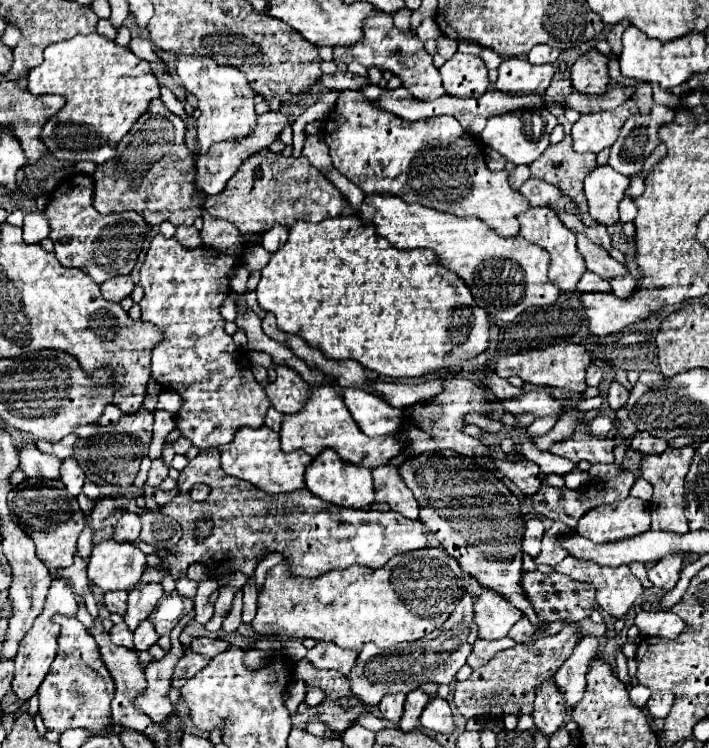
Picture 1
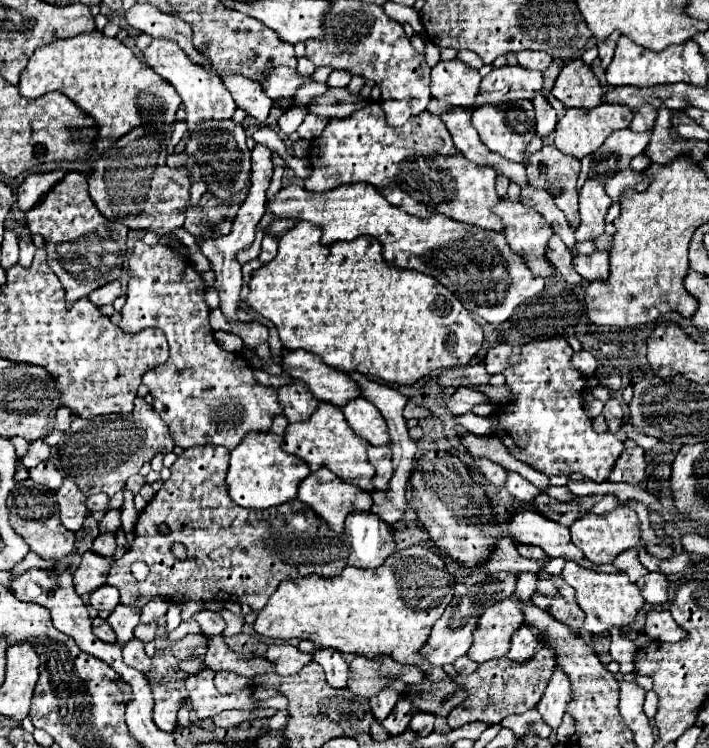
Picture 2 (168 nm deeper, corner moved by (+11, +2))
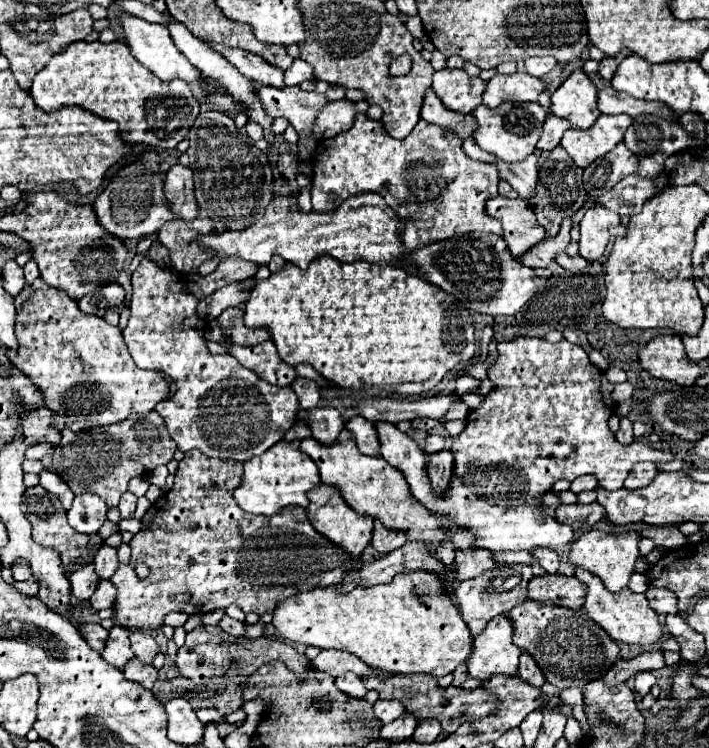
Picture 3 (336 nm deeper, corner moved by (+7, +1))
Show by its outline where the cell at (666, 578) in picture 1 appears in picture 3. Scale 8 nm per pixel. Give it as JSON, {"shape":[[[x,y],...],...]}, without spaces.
{"shape":[[[649,587],[647,589],[647,599],[649,599],[649,605],[655,613],[659,615],[669,615],[669,613],[677,613],[677,597],[673,591],[669,589],[655,589],[655,587]]]}

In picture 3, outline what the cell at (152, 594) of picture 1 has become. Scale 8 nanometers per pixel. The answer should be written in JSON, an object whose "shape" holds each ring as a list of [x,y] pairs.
{"shape":[[[113,627],[105,641],[105,649],[101,651],[101,657],[117,669],[123,669],[127,661],[133,659],[133,651],[131,651],[127,635],[129,635],[129,629]]]}

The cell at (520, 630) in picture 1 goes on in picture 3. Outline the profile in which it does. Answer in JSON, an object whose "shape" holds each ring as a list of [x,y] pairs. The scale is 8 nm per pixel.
{"shape":[[[521,653],[521,665],[519,665],[519,677],[533,685],[533,687],[543,687],[545,677],[541,673],[541,669],[537,667],[537,663],[533,661],[533,657],[529,653]]]}

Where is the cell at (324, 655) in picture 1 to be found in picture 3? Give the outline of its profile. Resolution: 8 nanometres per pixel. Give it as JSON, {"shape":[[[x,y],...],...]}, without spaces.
{"shape":[[[343,673],[341,677],[335,679],[335,685],[337,685],[343,693],[347,693],[349,697],[355,697],[355,699],[363,699],[365,693],[367,693],[361,677],[357,677],[355,673]]]}

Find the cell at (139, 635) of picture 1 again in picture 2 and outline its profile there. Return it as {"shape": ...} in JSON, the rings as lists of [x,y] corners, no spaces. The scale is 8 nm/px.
{"shape":[[[129,640],[129,644],[125,644],[123,648],[123,660],[127,666],[147,674],[151,670],[151,662],[149,656],[143,650],[143,642],[141,640]]]}

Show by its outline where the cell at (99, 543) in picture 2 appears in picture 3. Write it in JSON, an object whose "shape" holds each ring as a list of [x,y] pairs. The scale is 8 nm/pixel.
{"shape":[[[103,545],[103,547],[97,551],[97,555],[95,555],[95,559],[93,559],[93,565],[95,565],[95,571],[97,571],[97,575],[99,575],[101,579],[111,579],[111,575],[113,575],[113,573],[117,571],[117,567],[119,567],[117,549]]]}

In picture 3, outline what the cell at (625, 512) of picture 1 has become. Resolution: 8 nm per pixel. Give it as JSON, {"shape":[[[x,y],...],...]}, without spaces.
{"shape":[[[589,531],[583,533],[571,547],[569,553],[569,561],[573,567],[583,567],[587,571],[591,571],[593,575],[597,575],[603,585],[611,591],[617,593],[623,587],[627,587],[629,577],[635,571],[635,561],[639,557],[639,535],[635,531],[627,531],[627,533],[603,533],[603,531]]]}

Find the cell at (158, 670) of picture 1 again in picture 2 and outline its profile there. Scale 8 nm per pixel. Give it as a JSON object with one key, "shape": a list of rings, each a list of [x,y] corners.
{"shape":[[[151,684],[155,706],[153,706],[153,720],[159,730],[173,732],[177,722],[177,708],[183,700],[183,694],[179,690],[169,690],[163,684]]]}

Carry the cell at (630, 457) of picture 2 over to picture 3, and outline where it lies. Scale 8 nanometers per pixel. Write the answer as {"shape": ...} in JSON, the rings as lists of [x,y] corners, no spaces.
{"shape":[[[643,461],[643,463],[637,463],[633,467],[633,471],[629,473],[629,477],[625,479],[625,489],[641,489],[641,487],[647,487],[657,475],[657,467],[655,463],[649,463],[649,461]]]}

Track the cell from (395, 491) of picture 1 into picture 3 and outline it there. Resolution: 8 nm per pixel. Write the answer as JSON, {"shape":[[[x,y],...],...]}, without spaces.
{"shape":[[[355,415],[345,423],[345,429],[349,429],[349,433],[353,435],[353,439],[363,455],[379,457],[379,437],[377,437],[377,429],[371,421],[365,421],[365,417]]]}

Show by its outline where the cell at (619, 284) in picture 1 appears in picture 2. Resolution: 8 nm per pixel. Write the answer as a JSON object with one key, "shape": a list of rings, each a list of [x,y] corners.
{"shape":[[[609,250],[593,252],[591,256],[575,256],[573,268],[589,282],[593,280],[605,282],[609,276]]]}

